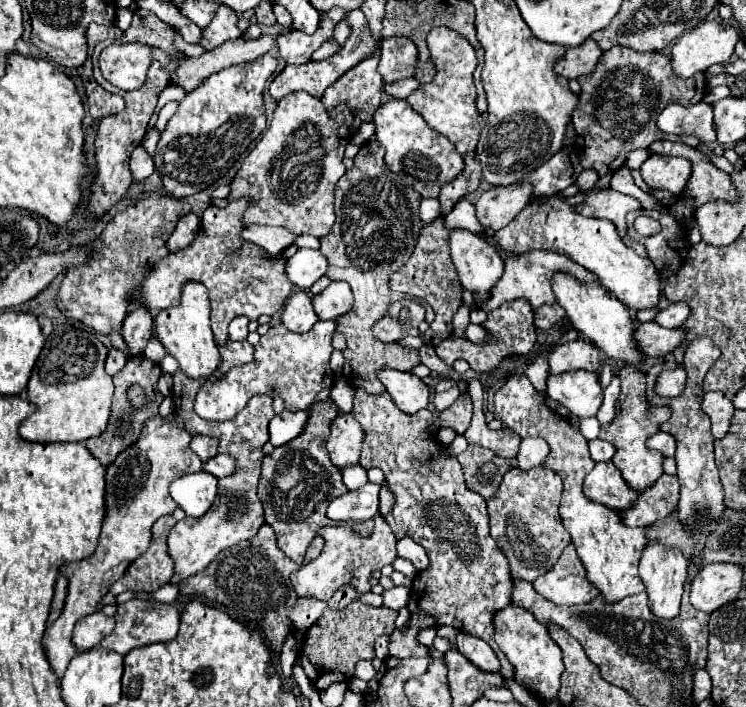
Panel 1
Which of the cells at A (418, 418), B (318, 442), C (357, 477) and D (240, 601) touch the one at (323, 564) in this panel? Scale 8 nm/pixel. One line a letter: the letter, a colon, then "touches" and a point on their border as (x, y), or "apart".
A: touches (390, 528)
B: touches (321, 527)
C: apart
D: touches (291, 583)

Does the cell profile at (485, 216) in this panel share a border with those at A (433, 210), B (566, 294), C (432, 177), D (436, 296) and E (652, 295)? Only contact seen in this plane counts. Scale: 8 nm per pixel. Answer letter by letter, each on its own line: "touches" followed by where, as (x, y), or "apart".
A: apart
B: apart
C: apart
D: apart
E: touches (516, 216)

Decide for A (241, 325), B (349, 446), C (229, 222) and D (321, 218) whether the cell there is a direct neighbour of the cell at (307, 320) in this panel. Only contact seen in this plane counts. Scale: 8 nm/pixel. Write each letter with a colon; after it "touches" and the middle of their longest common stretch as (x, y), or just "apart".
A: apart
B: apart
C: touches (286, 300)
D: apart

